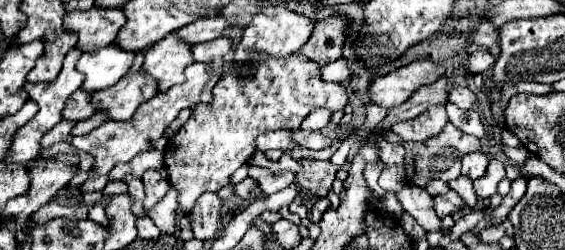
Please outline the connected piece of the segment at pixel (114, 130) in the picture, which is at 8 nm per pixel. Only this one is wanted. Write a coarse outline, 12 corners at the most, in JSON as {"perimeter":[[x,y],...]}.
{"perimeter":[[222,58],[191,63],[185,83],[141,103],[129,121],[107,121],[73,147],[99,175],[131,161],[181,109],[213,101]]}

